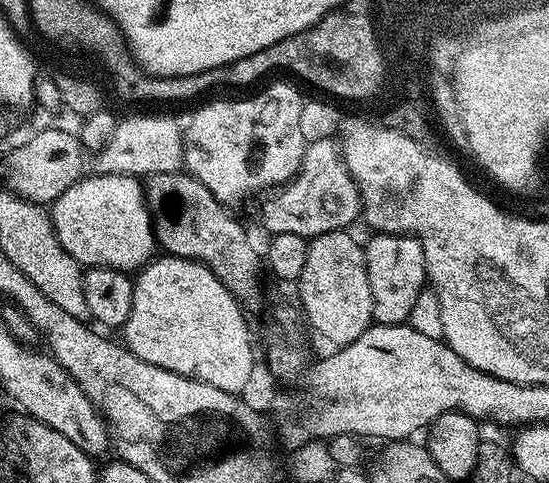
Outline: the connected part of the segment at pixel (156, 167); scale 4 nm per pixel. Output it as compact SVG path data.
M154 113L119 120L112 131L112 139L93 157L94 173L124 173L139 179L154 173L177 173L184 165L184 129L172 118L157 117Z

